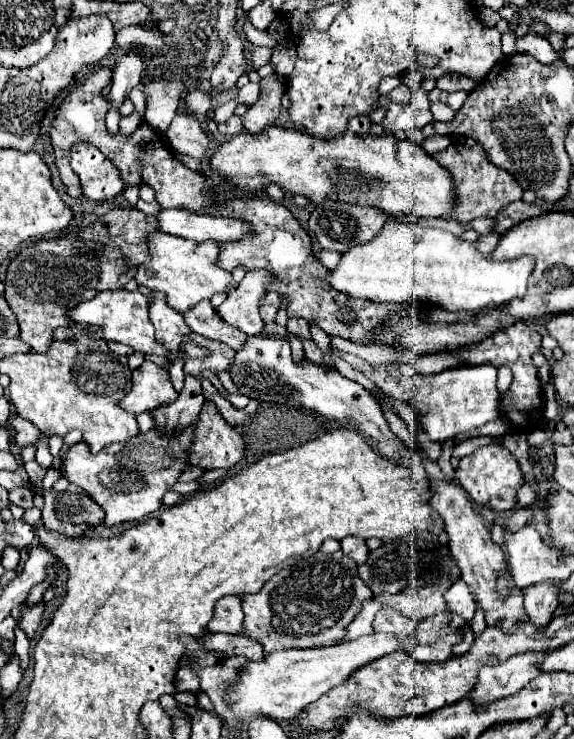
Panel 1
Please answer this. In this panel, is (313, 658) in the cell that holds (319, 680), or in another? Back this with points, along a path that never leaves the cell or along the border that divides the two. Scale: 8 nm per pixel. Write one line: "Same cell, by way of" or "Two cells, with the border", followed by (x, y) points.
Same cell, by way of (319, 669)

